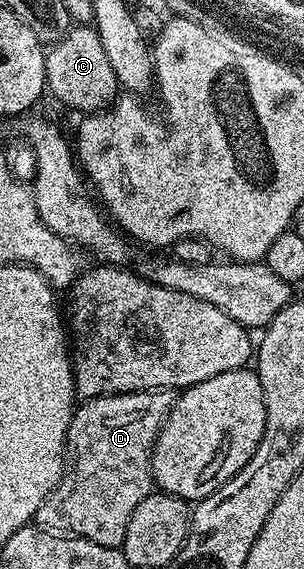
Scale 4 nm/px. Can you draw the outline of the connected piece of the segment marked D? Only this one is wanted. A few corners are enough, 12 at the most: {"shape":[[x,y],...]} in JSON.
{"shape":[[171,391],[83,401],[35,527],[123,549]]}

